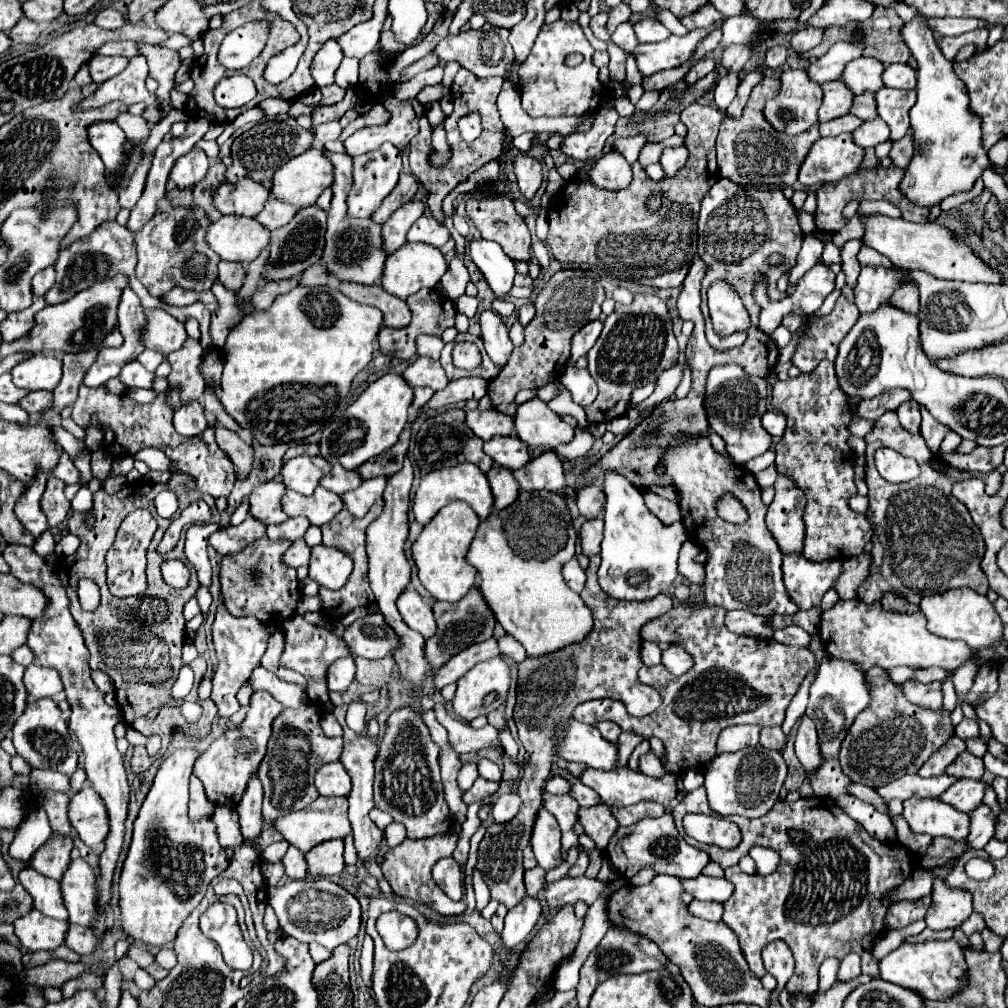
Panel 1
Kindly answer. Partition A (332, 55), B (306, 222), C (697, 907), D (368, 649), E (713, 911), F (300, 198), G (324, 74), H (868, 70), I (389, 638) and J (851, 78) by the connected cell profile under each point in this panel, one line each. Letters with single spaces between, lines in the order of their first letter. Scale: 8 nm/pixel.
A G
B
C E
D I
F
H J

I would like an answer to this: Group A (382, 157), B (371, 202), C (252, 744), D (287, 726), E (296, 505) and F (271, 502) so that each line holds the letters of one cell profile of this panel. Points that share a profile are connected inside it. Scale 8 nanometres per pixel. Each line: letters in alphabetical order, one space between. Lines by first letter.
A B
C
D
E
F

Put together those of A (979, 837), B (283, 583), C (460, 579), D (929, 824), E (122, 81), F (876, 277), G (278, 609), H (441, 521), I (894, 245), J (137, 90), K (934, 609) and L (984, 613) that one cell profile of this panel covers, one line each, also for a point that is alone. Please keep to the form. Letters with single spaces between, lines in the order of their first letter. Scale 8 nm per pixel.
A
B G
C H
D
E J
F
I
K L

